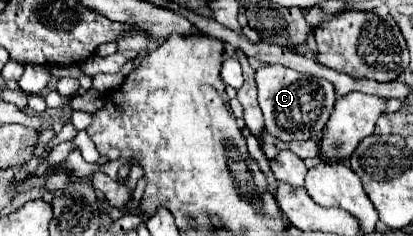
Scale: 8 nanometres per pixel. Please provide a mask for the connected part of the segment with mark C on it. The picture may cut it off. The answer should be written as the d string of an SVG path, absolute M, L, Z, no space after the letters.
M267 64L259 68L255 72L255 82L259 92L259 106L265 118L265 130L269 134L283 142L293 142L315 138L325 128L335 104L335 88L331 82L305 76L281 64Z

